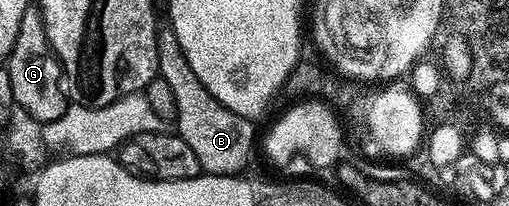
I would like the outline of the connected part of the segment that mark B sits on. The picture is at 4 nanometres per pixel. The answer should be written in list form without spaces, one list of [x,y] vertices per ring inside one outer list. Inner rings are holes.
[[[160,29],[156,32],[156,48],[158,49],[158,75],[170,85],[174,93],[176,117],[174,131],[190,145],[194,157],[198,157],[201,172],[210,175],[239,176],[240,171],[248,163],[248,154],[252,151],[252,138],[256,131],[253,120],[245,119],[243,115],[226,109],[198,81],[194,69],[186,61],[182,49],[178,45],[178,37],[170,29]]]

